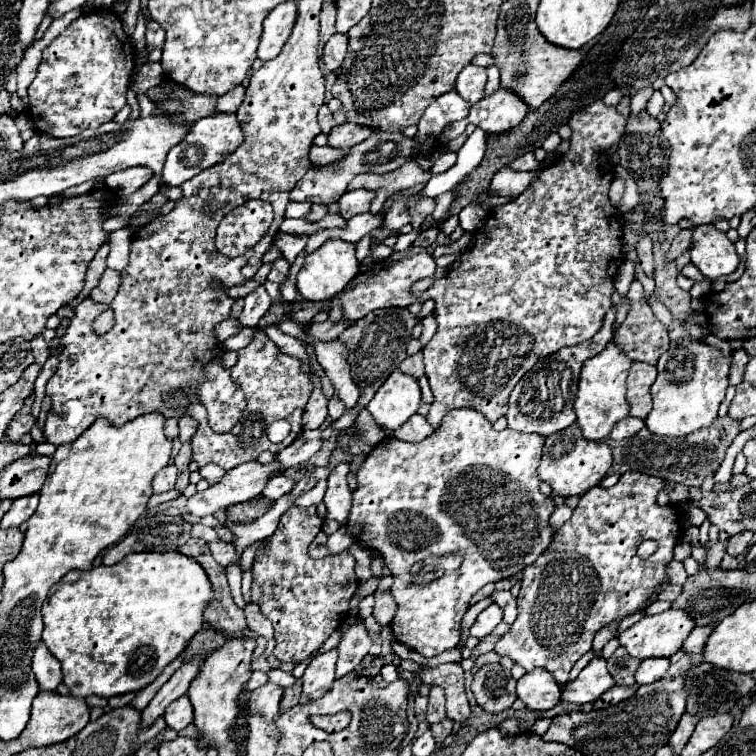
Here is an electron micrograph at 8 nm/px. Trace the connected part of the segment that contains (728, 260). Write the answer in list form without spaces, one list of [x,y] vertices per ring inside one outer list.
[[[713,224],[695,225],[691,231],[691,263],[707,279],[717,279],[737,269],[739,257],[735,253],[735,245],[727,239],[725,233],[715,229]]]

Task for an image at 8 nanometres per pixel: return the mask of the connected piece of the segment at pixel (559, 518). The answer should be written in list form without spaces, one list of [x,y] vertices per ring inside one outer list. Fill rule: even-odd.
[[[569,505],[557,507],[555,513],[551,515],[551,527],[553,529],[559,529],[567,519],[571,519],[571,515],[573,515],[573,507],[569,507]]]

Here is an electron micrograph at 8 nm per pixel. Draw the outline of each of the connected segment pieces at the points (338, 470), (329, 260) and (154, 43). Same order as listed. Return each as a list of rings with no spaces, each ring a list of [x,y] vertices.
[[[339,463],[331,475],[329,475],[329,487],[325,493],[325,507],[327,507],[327,519],[335,519],[337,523],[345,525],[347,515],[351,509],[351,491],[347,487],[347,477],[349,473],[349,463]]]
[[[327,241],[317,251],[305,257],[305,263],[297,275],[297,291],[303,301],[327,301],[341,293],[359,273],[359,263],[355,257],[355,245],[347,241]]]
[[[147,19],[145,21],[145,27],[147,27],[147,45],[149,47],[163,47],[163,39],[165,39],[165,31],[161,29],[161,25],[153,19]]]

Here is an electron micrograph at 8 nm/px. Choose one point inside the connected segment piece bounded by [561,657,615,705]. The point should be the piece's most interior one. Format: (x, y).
(594, 680)

